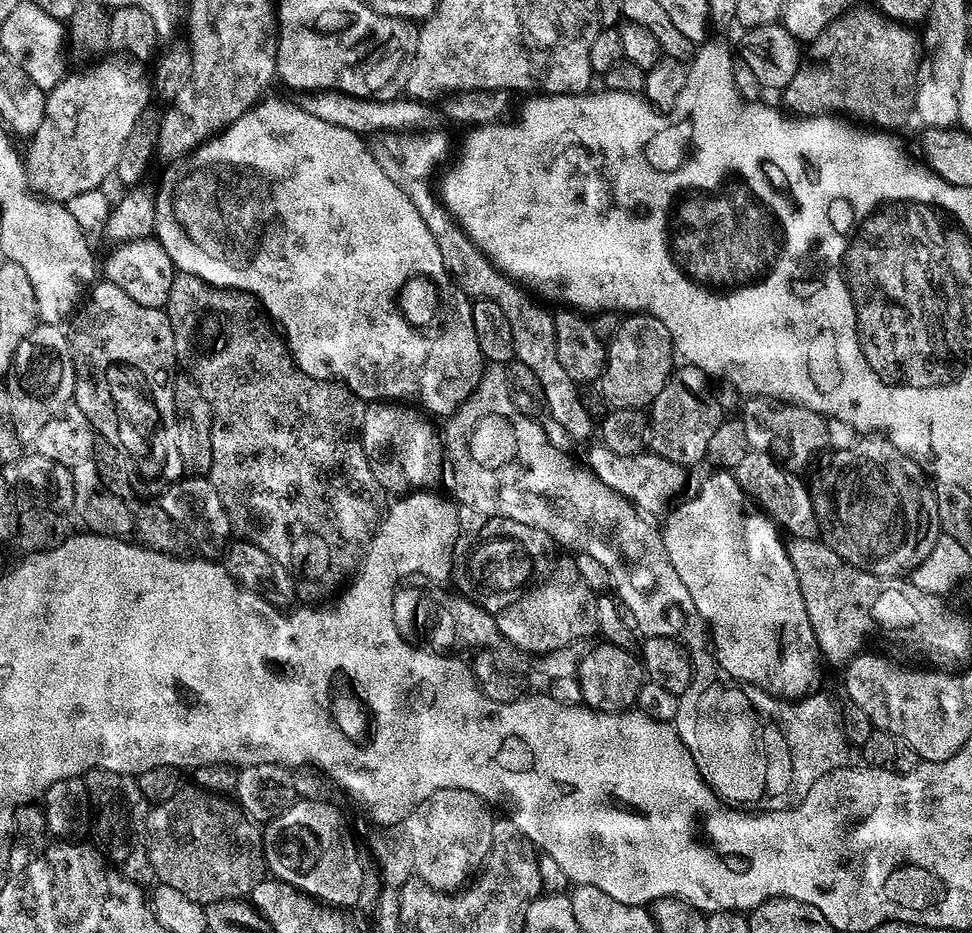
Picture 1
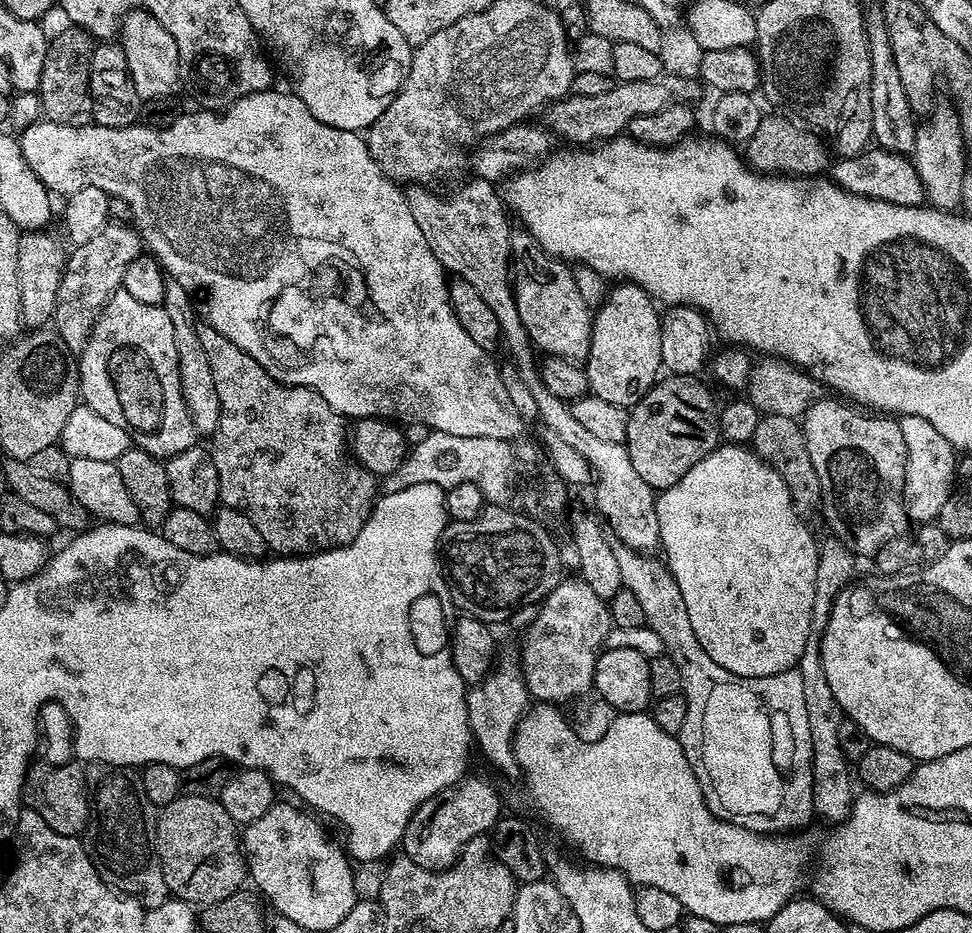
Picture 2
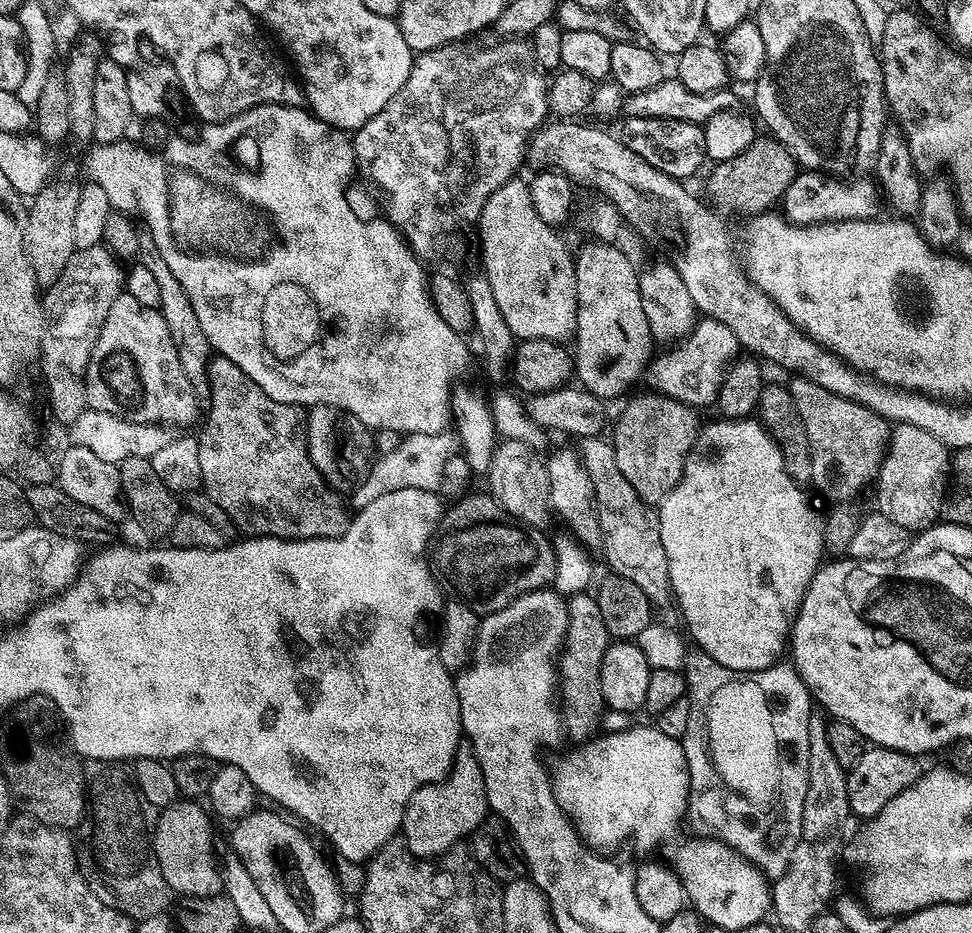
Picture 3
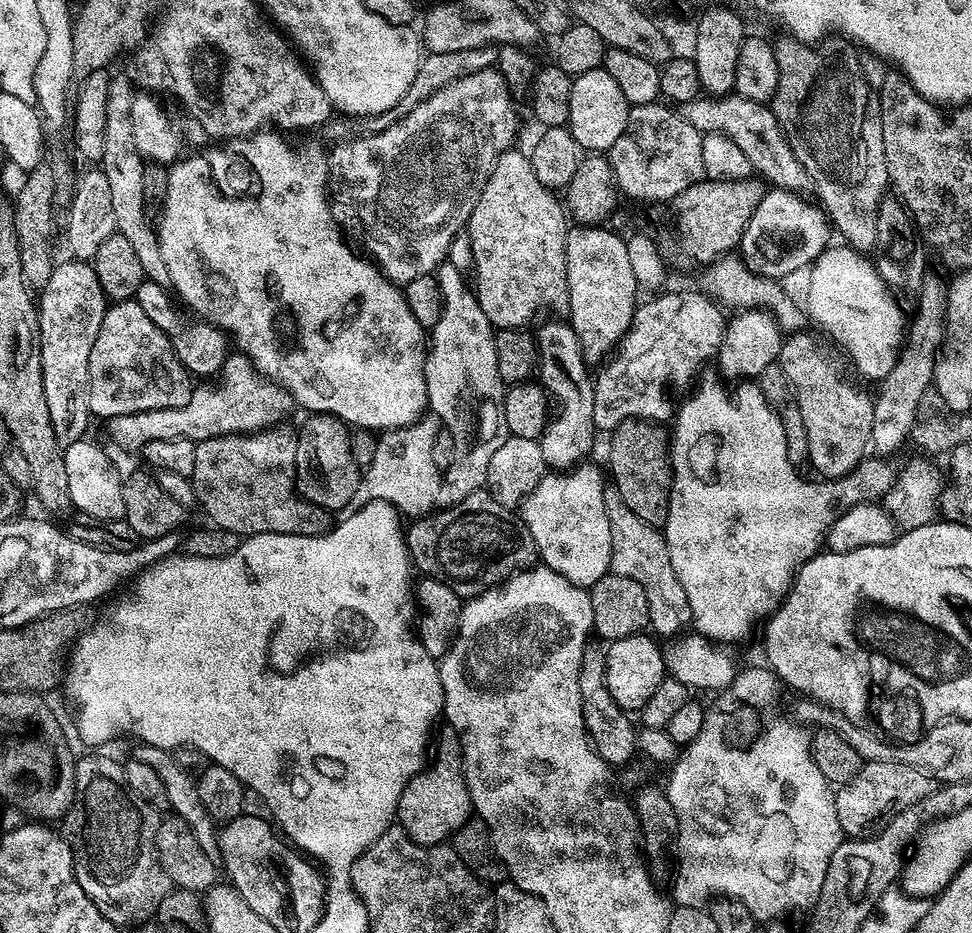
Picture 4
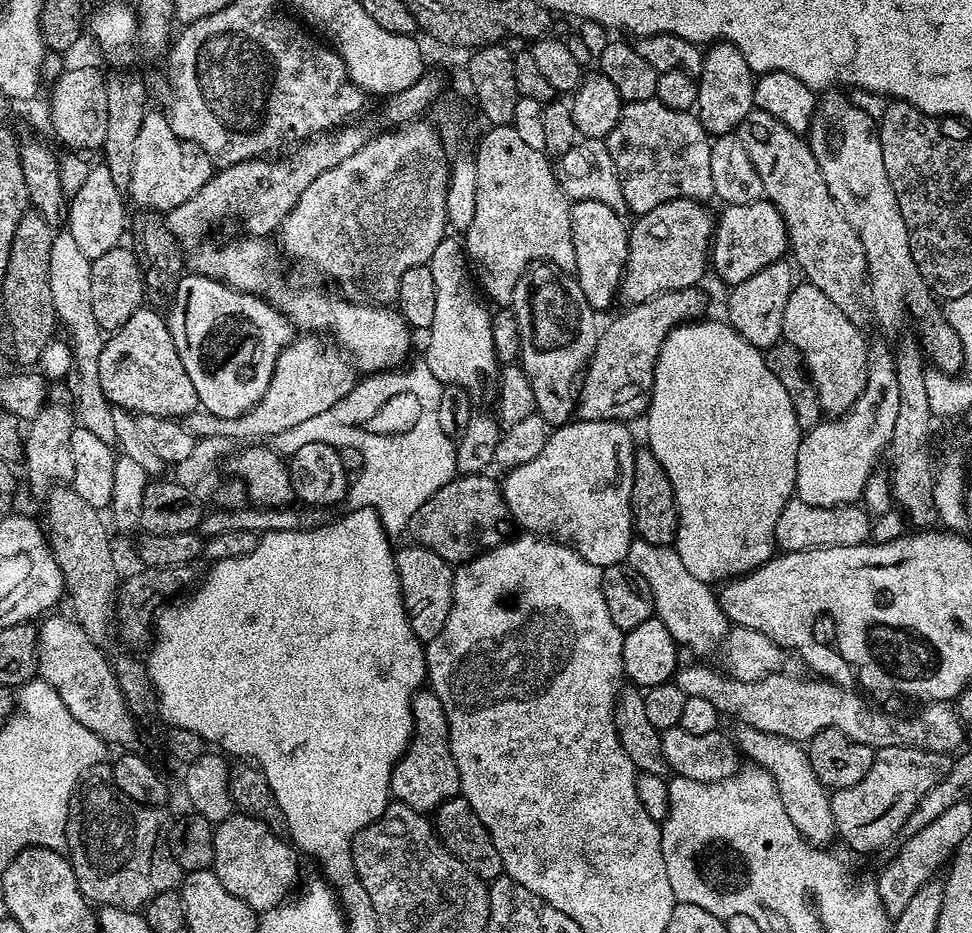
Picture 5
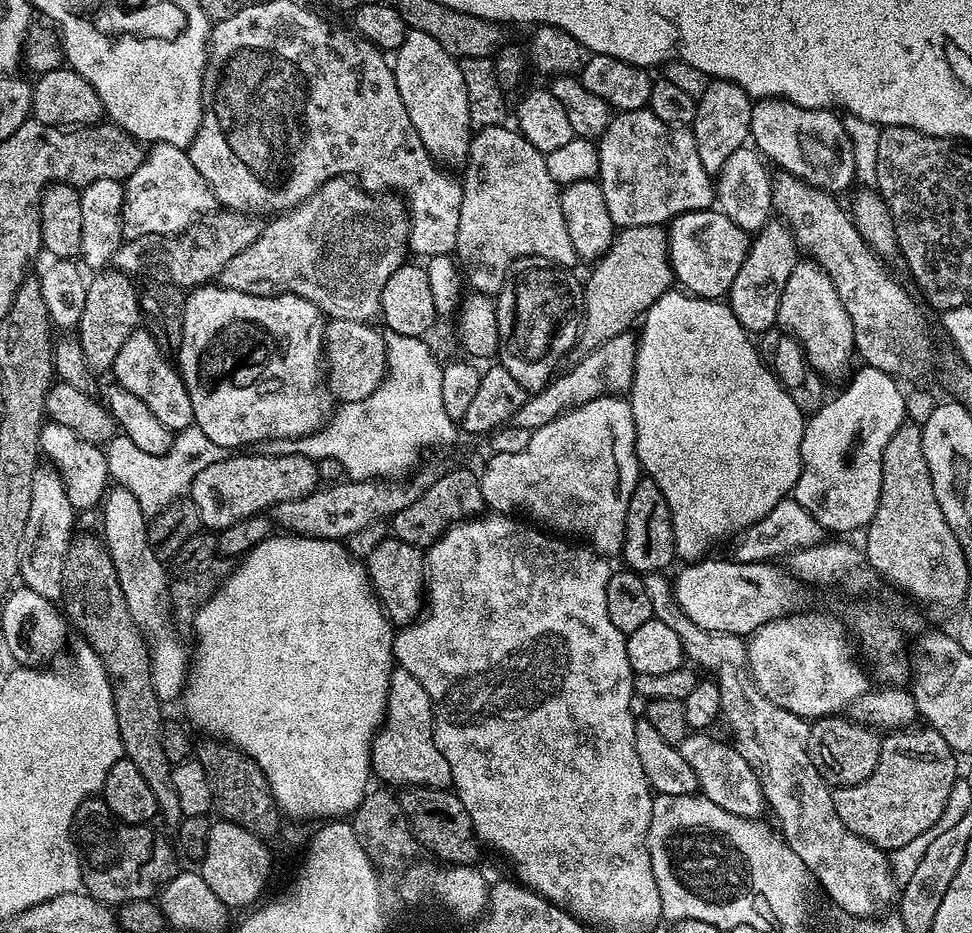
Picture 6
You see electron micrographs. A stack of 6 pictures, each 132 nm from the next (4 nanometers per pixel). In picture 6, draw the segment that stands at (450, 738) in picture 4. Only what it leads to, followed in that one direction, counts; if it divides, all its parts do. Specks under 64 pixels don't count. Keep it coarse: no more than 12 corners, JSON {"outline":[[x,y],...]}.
{"outline":[[392,669],[375,779],[448,788],[430,694]]}

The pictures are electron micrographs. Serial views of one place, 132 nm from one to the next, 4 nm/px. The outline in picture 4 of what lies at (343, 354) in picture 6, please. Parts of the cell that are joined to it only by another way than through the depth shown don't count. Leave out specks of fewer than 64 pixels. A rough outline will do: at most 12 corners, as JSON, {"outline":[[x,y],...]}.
{"outline":[[236,350],[220,388],[107,421],[120,448],[262,432],[294,399]]}

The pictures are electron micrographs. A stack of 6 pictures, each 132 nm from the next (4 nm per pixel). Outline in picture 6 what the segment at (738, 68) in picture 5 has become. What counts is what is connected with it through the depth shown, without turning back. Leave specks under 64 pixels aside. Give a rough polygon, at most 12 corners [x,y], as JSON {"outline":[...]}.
{"outline":[[713,79],[690,131],[720,173],[752,131],[753,97]]}

